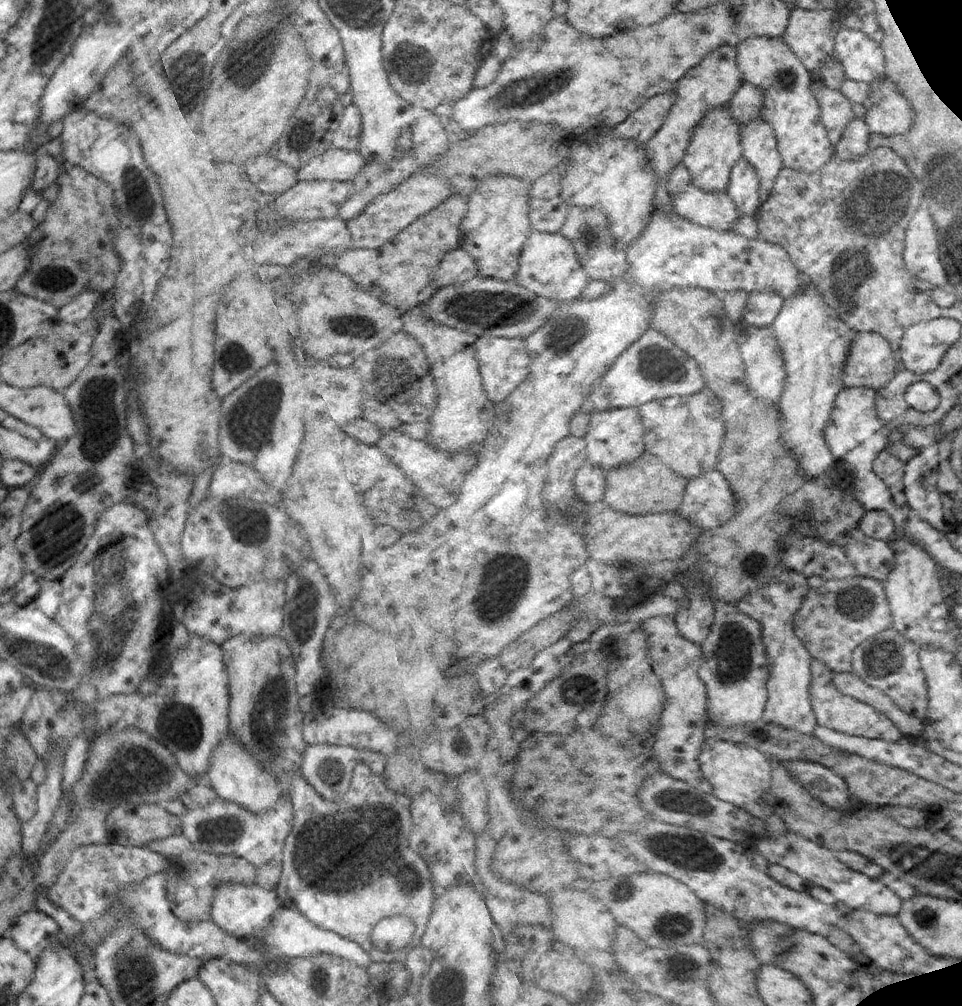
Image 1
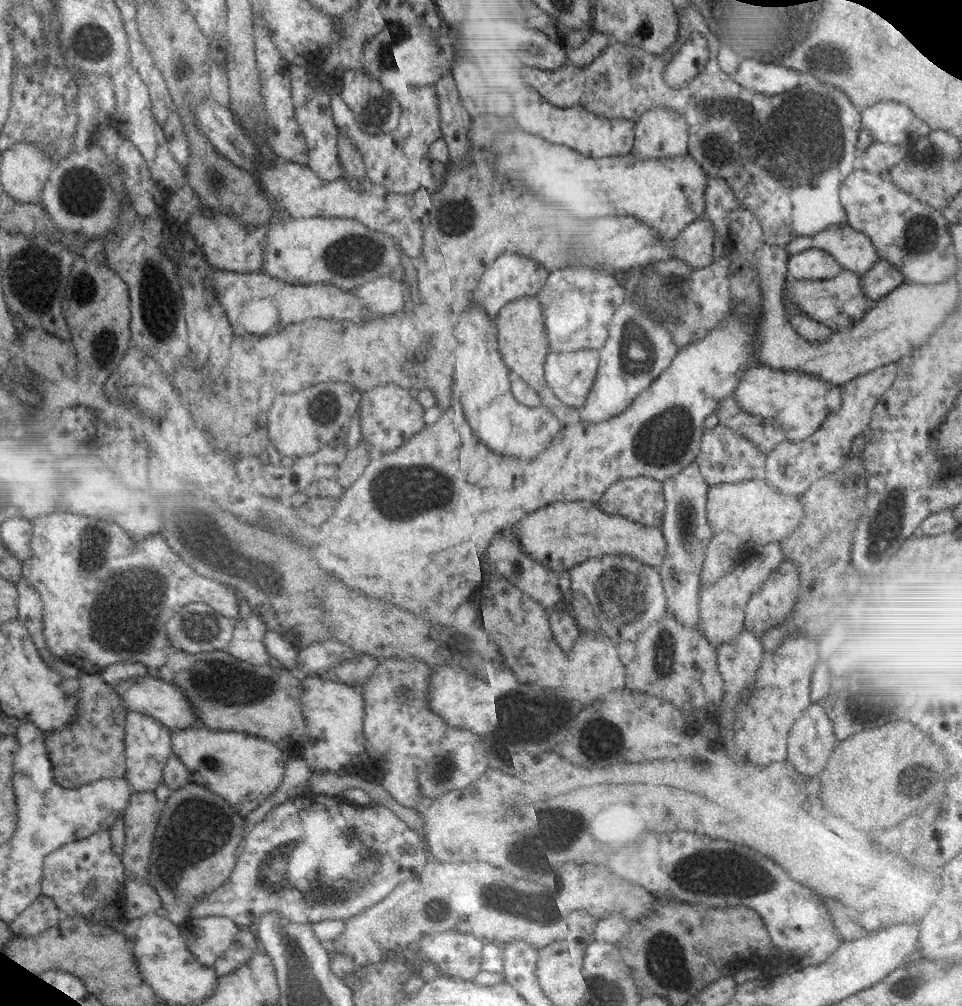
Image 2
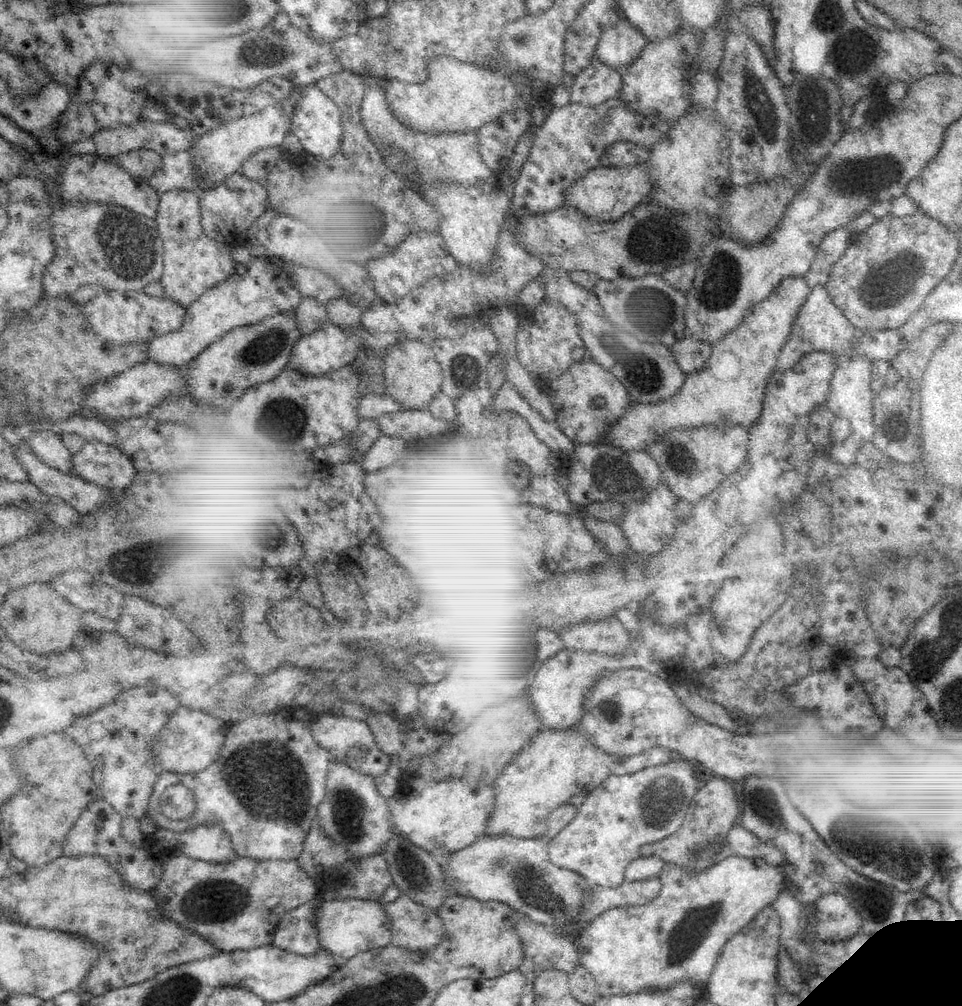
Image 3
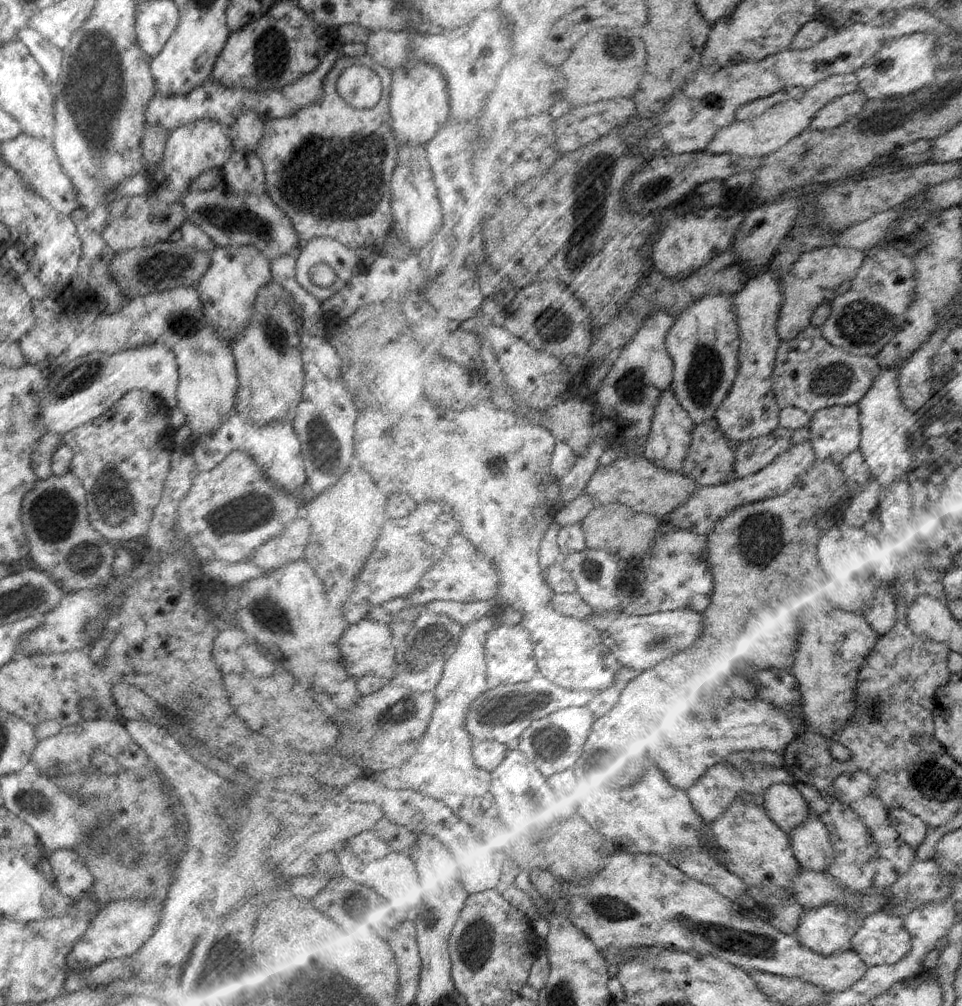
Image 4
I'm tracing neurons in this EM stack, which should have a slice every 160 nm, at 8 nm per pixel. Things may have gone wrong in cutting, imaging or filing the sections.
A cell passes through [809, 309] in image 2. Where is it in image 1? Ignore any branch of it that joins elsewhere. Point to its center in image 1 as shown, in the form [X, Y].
[711, 154]

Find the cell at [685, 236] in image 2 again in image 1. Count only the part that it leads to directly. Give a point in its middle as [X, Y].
[762, 308]

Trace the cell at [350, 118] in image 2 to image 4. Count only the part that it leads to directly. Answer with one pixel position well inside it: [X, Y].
[807, 375]

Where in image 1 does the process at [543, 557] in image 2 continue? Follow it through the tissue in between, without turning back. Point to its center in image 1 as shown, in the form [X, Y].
[400, 269]

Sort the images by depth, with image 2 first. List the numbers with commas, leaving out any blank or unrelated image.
2, 1, 4, 3

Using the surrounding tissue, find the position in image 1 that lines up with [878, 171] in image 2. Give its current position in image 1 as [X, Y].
[835, 131]

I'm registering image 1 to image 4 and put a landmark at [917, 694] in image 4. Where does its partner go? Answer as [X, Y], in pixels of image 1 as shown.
[899, 276]

